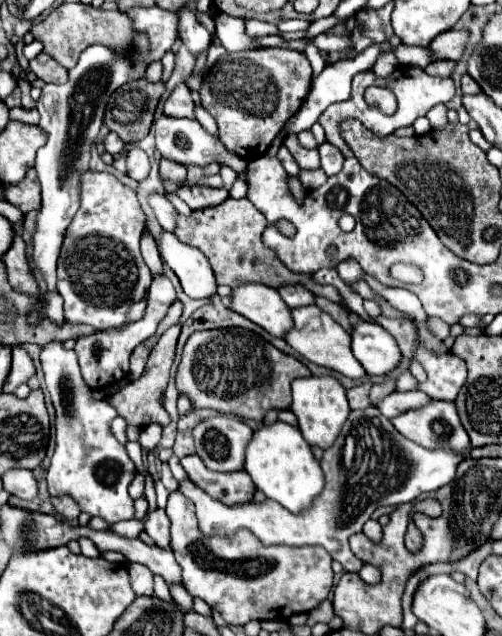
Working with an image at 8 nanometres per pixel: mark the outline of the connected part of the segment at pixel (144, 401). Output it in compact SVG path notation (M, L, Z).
M172 325L172 327L158 339L158 343L154 345L154 349L150 351L146 371L144 371L144 375L142 375L138 381L132 381L132 383L124 385L118 393L110 395L110 403L114 405L114 409L118 411L118 415L126 419L128 425L146 427L146 425L150 425L150 423L158 423L160 427L166 427L166 425L170 423L170 415L168 415L166 409L162 407L160 397L162 397L162 393L166 391L166 385L168 385L170 365L172 365L172 361L174 361L174 351L176 351L176 343L178 343L178 337L180 337L180 329L182 329L180 325Z

